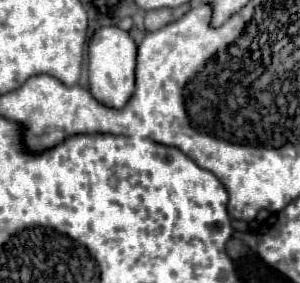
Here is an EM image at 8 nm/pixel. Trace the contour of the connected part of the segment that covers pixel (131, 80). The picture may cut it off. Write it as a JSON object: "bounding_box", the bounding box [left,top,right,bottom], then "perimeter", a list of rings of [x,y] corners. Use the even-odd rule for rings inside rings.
{"bounding_box":[89,26,137,108],"perimeter":[[[103,26],[89,40],[89,90],[105,106],[121,108],[135,90],[135,54],[137,44],[129,32],[117,26]]]}

